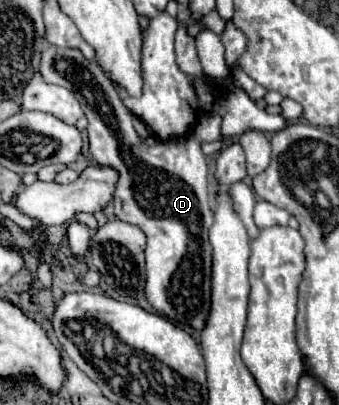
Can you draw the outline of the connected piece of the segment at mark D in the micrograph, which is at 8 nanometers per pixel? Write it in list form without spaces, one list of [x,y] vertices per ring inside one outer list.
[[[47,46],[41,54],[39,72],[45,82],[65,86],[77,96],[89,120],[87,134],[93,160],[101,166],[113,166],[121,174],[113,200],[115,216],[139,226],[147,236],[147,300],[163,316],[201,330],[211,296],[207,230],[213,222],[213,212],[207,194],[207,164],[199,142],[219,140],[221,116],[203,114],[193,130],[193,138],[169,140],[161,142],[161,148],[151,148],[135,132],[133,114],[121,102],[115,86],[79,50]]]

